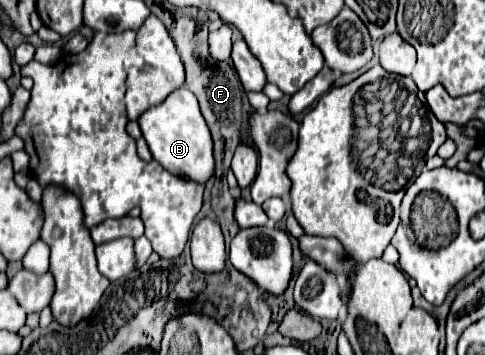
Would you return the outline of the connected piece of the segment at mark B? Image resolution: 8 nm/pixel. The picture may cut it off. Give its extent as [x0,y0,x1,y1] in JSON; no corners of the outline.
[140,87,214,185]

